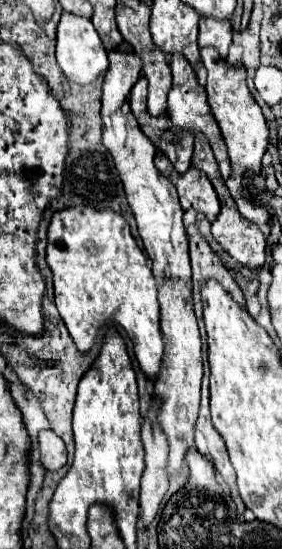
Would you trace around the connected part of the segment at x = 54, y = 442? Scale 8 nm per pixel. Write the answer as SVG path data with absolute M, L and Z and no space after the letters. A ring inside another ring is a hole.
M52 430L40 432L40 454L46 470L60 470L68 460L62 438L58 438Z

